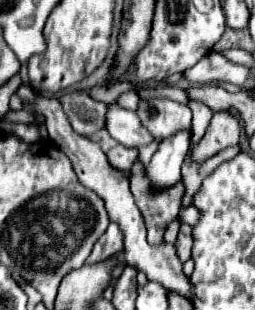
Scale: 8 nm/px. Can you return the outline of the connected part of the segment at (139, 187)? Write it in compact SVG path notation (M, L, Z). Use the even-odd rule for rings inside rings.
M136 161L132 167L130 189L132 189L132 195L136 199L138 209L144 215L146 229L148 229L148 243L164 243L164 233L166 233L168 223L172 223L182 209L180 207L180 201L184 195L182 181L170 189L154 193L148 187L146 169L140 165L140 161Z

